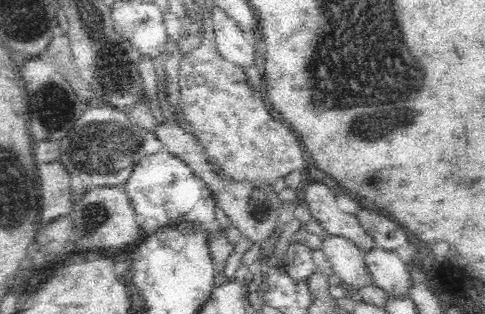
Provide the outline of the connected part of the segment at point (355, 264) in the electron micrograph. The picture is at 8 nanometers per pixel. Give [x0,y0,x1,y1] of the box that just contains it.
[321,232,371,290]

